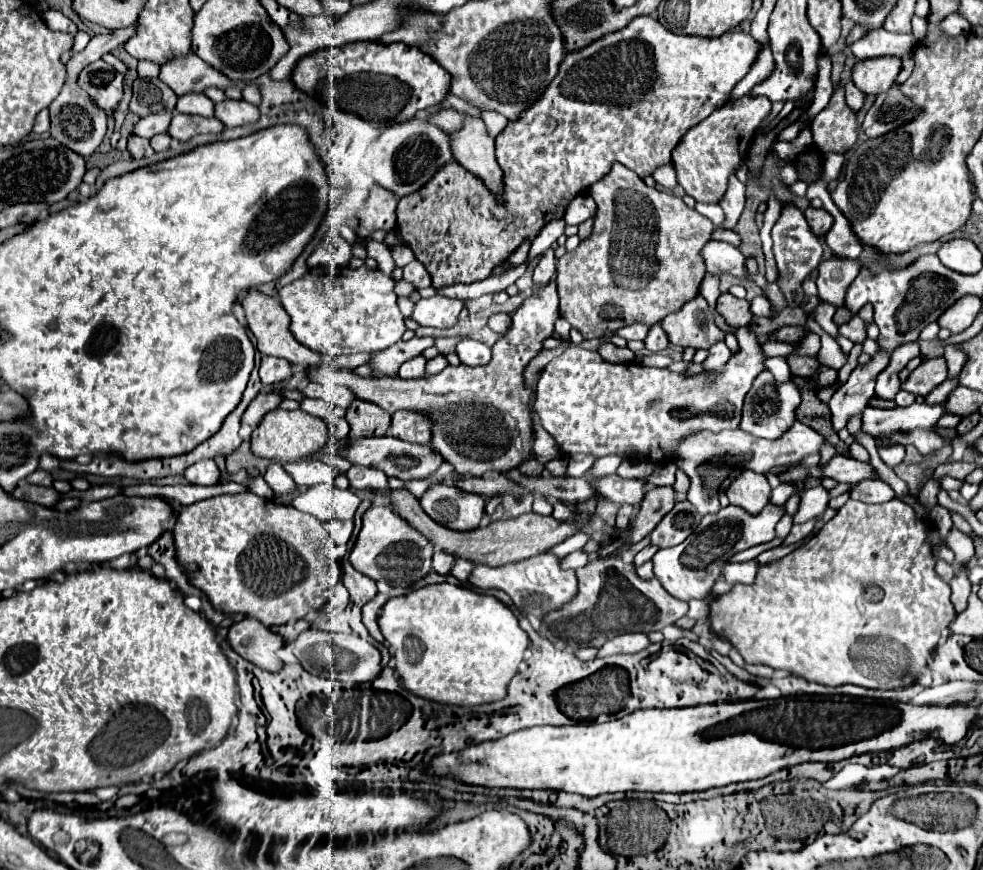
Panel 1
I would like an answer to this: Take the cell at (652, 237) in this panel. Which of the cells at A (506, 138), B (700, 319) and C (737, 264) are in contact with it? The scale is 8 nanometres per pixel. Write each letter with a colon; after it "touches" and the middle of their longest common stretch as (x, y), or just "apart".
A: touches (610, 169)
B: touches (680, 307)
C: touches (702, 257)

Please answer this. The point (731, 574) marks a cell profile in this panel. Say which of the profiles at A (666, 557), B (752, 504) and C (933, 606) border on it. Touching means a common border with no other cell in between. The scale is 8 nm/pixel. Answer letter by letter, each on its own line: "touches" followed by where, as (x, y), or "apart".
A: touches (719, 576)
B: apart
C: touches (741, 583)

